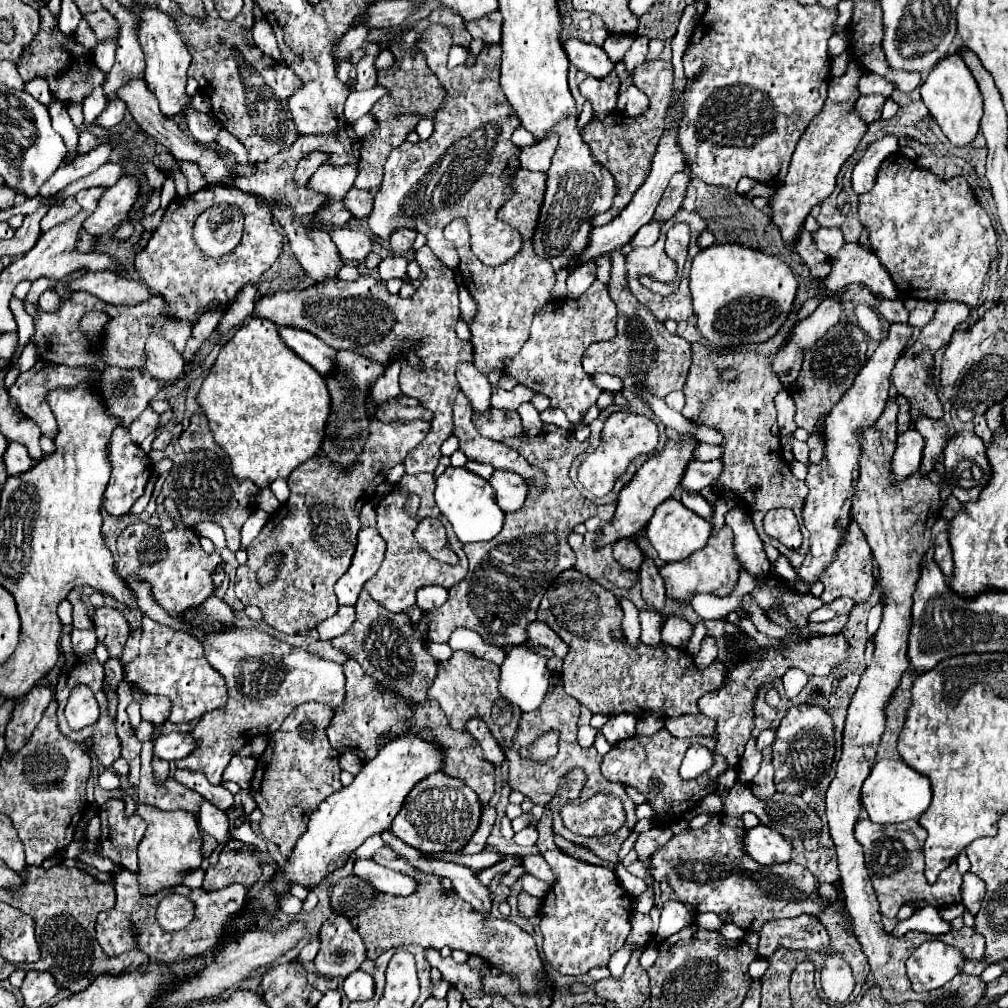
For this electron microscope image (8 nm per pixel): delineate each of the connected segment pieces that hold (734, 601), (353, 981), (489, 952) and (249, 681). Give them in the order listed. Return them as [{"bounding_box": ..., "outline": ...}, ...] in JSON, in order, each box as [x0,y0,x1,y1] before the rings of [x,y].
[{"bounding_box":[691,571,757,619],"outline":[[[741,571],[741,583],[737,583],[737,587],[725,595],[725,597],[717,597],[717,595],[695,595],[691,599],[691,607],[695,609],[695,613],[701,619],[727,619],[727,615],[731,611],[735,611],[741,603],[741,599],[757,585],[757,579],[753,579],[751,575]]]},{"bounding_box":[343,971,375,1001],"outline":[[[355,971],[345,979],[343,991],[349,1001],[369,1001],[375,995],[375,979],[363,971]]]},{"bounding_box":[357,867,557,995],"outline":[[[411,867],[409,873],[417,881],[417,889],[413,895],[401,897],[379,892],[377,899],[371,902],[371,907],[357,917],[357,933],[365,941],[367,959],[375,961],[387,949],[409,943],[431,949],[451,947],[485,959],[493,969],[509,975],[519,985],[519,991],[525,995],[543,995],[547,989],[557,995],[555,979],[545,971],[535,949],[535,941],[529,933],[525,933],[509,919],[479,915],[477,911],[473,911],[473,907],[469,907],[469,903],[459,899],[455,893],[445,893],[445,889],[439,885],[437,875],[419,873]]]},{"bounding_box":[176,627,345,785],"outline":[[[235,627],[219,635],[207,635],[201,641],[205,659],[227,683],[229,701],[221,709],[207,711],[199,723],[189,729],[189,735],[197,743],[195,753],[176,761],[176,766],[203,773],[213,785],[221,785],[223,769],[243,745],[247,745],[255,735],[269,735],[275,731],[295,707],[307,701],[319,701],[337,709],[343,703],[345,675],[339,663],[325,661],[257,629]]]}]

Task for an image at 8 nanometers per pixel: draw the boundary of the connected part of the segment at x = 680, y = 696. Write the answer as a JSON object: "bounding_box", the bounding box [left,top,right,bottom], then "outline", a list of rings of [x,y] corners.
{"bounding_box":[537,569,725,719],"outline":[[[567,569],[563,571],[555,583],[545,591],[541,605],[537,609],[537,619],[547,623],[569,647],[565,659],[563,659],[563,689],[567,695],[575,697],[581,705],[585,705],[593,713],[605,713],[605,715],[619,715],[619,713],[633,713],[635,717],[643,719],[649,715],[657,717],[677,717],[685,713],[699,713],[697,699],[713,689],[719,689],[725,683],[725,663],[713,661],[709,667],[699,669],[689,653],[681,647],[673,647],[667,643],[659,643],[657,647],[637,643],[637,647],[631,647],[631,643],[625,639],[615,639],[613,631],[623,633],[621,621],[623,611],[619,607],[617,597],[607,591],[597,581],[589,579],[587,575]]]}

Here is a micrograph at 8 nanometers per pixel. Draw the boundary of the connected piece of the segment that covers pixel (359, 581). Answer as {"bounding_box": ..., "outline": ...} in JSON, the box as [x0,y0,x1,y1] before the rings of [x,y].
{"bounding_box":[335,503,385,605],"outline":[[[365,503],[361,509],[361,531],[357,537],[357,549],[351,567],[335,585],[335,595],[339,605],[353,605],[363,589],[363,583],[373,577],[385,555],[385,541],[381,539],[375,523],[375,507]]]}

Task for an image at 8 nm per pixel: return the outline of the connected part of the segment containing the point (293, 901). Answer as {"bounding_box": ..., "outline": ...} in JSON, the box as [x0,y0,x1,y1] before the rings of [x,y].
{"bounding_box":[279,895,301,915],"outline":[[[293,895],[281,897],[279,903],[281,903],[281,909],[283,909],[285,913],[289,913],[289,915],[295,915],[295,913],[301,911],[301,899],[297,899],[297,897],[293,897]]]}

